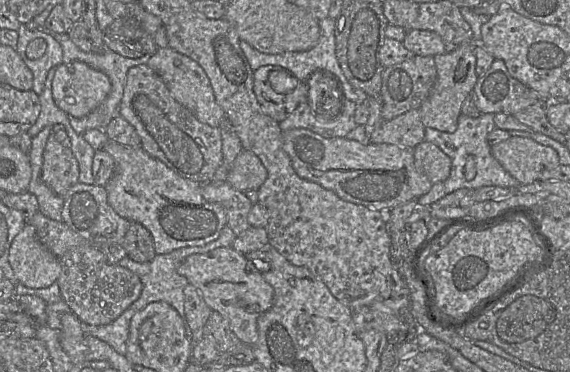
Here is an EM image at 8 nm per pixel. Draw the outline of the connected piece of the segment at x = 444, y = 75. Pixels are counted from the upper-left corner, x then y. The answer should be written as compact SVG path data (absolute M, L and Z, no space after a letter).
M473 43L461 44L451 52L433 57L437 78L430 95L419 108L420 118L425 128L453 133L458 126L462 104L473 91L478 78L475 73L476 58L473 52Z

